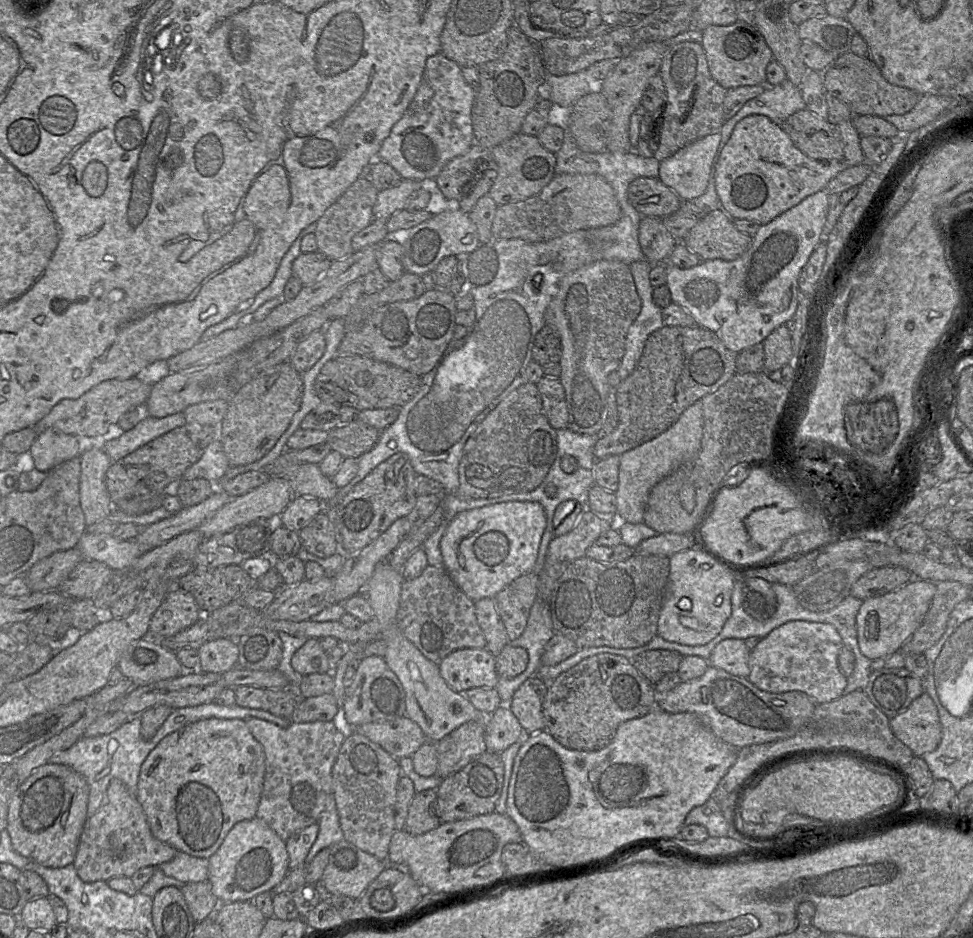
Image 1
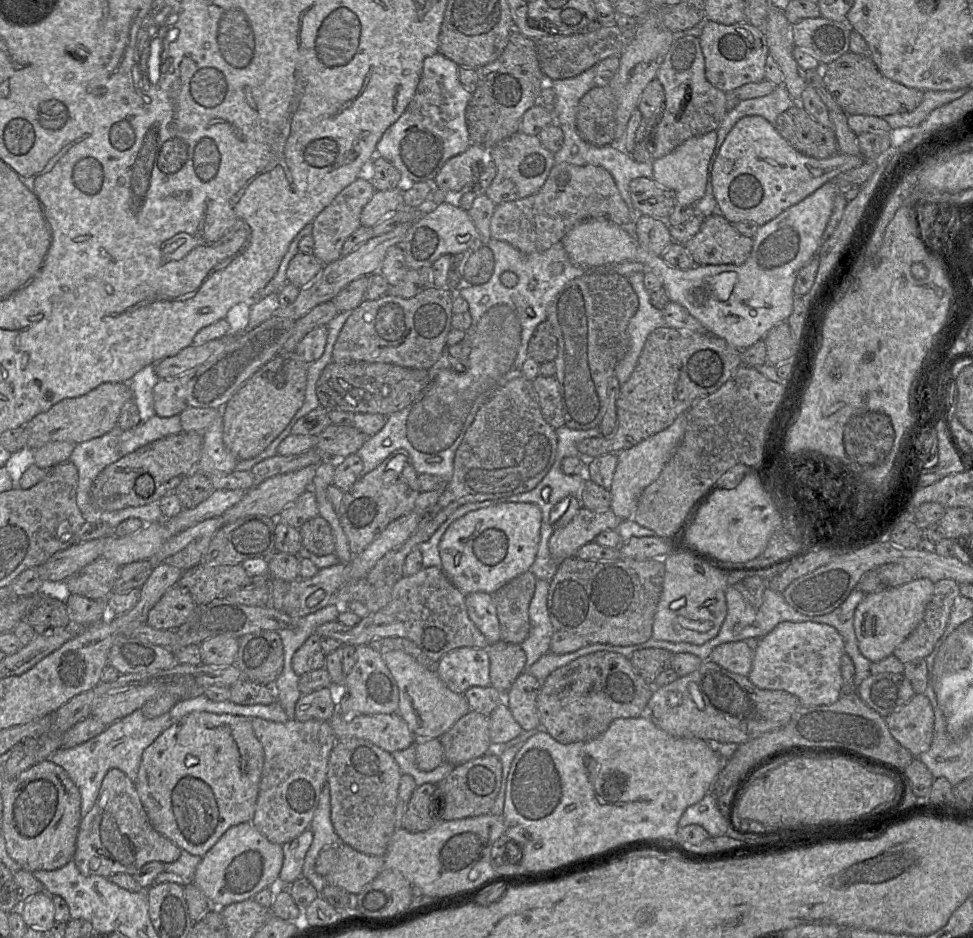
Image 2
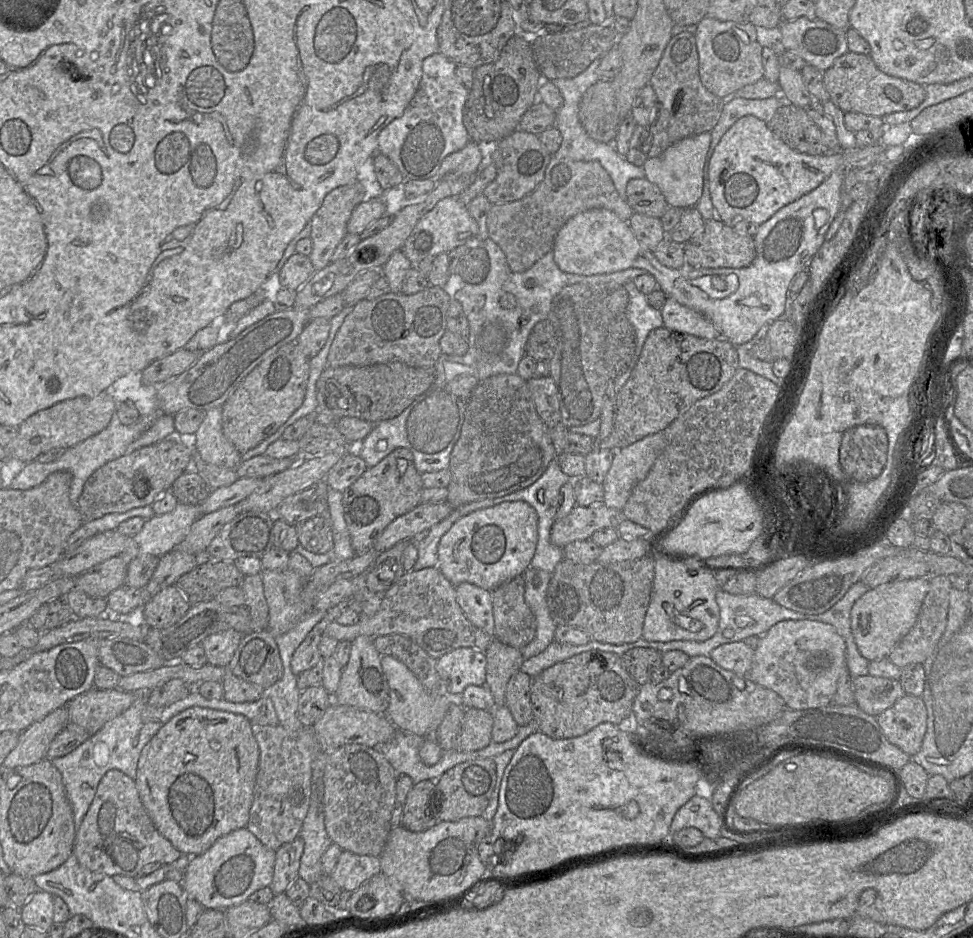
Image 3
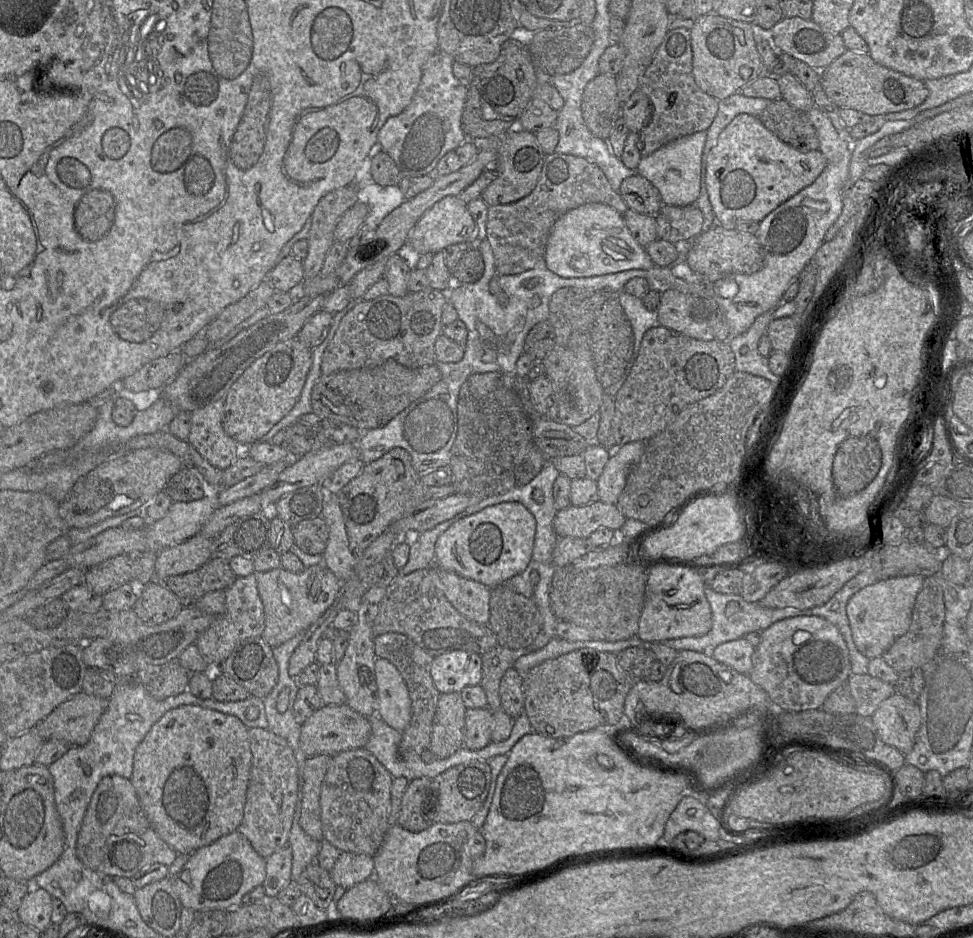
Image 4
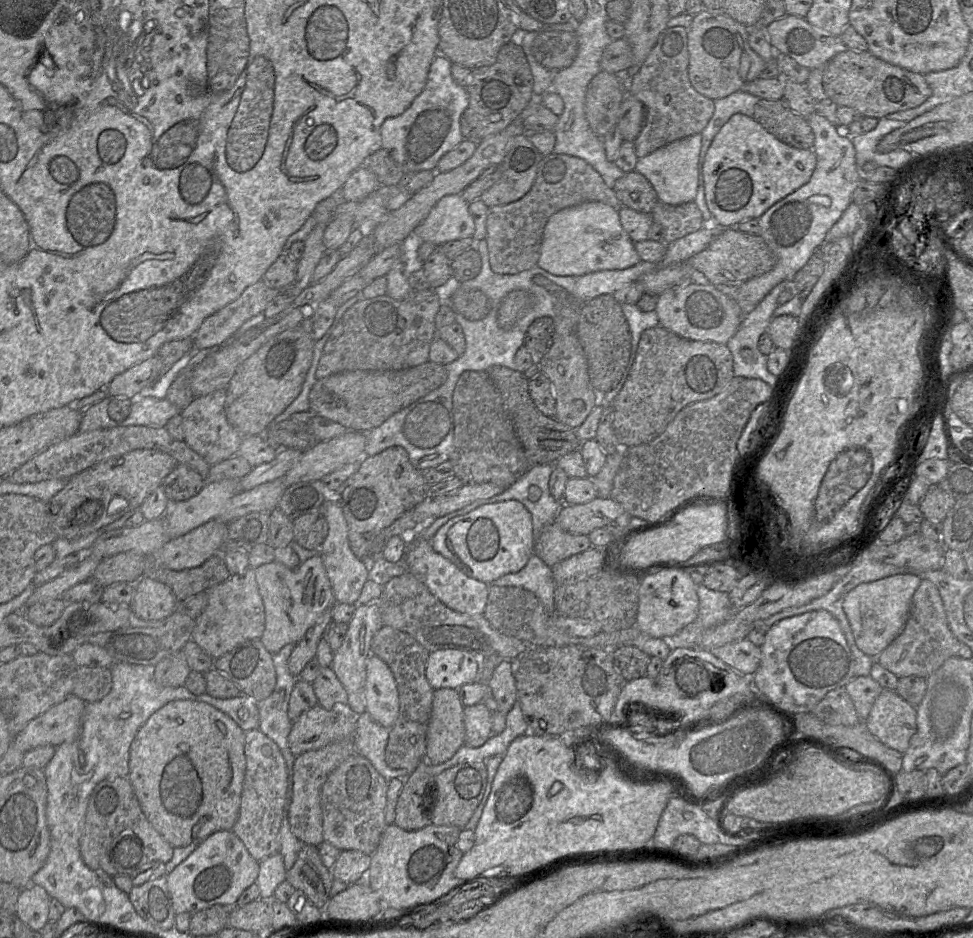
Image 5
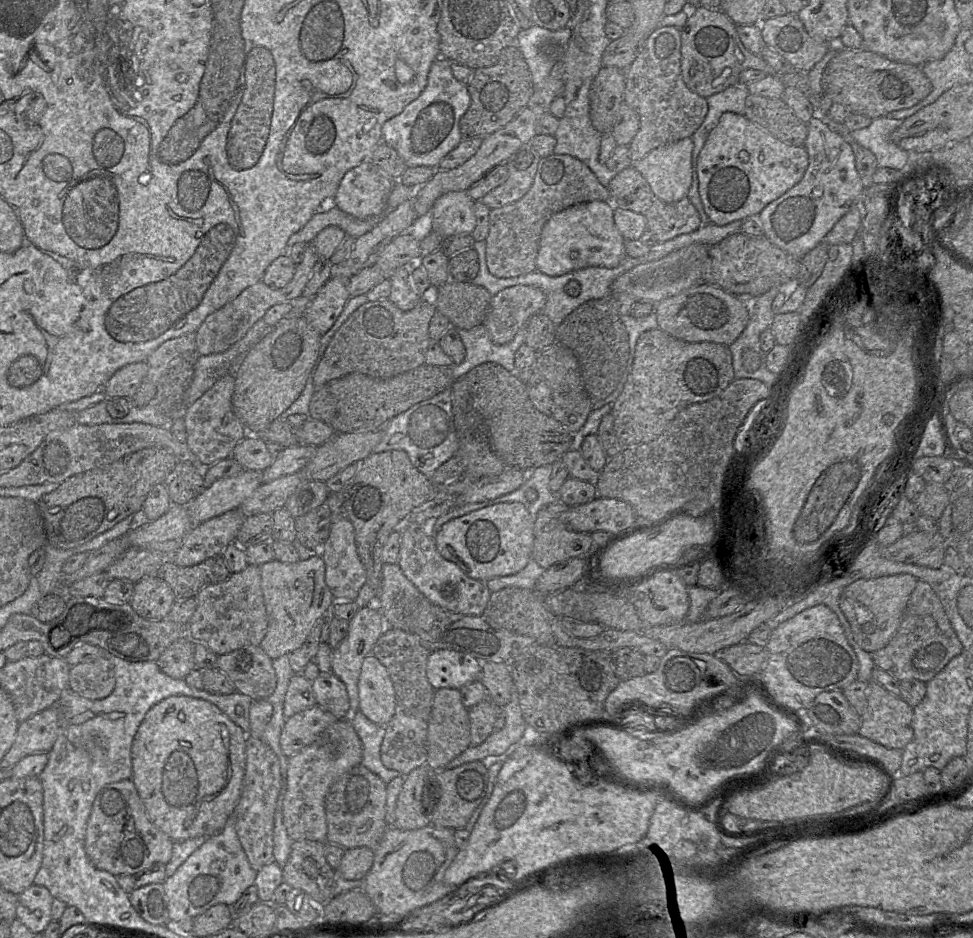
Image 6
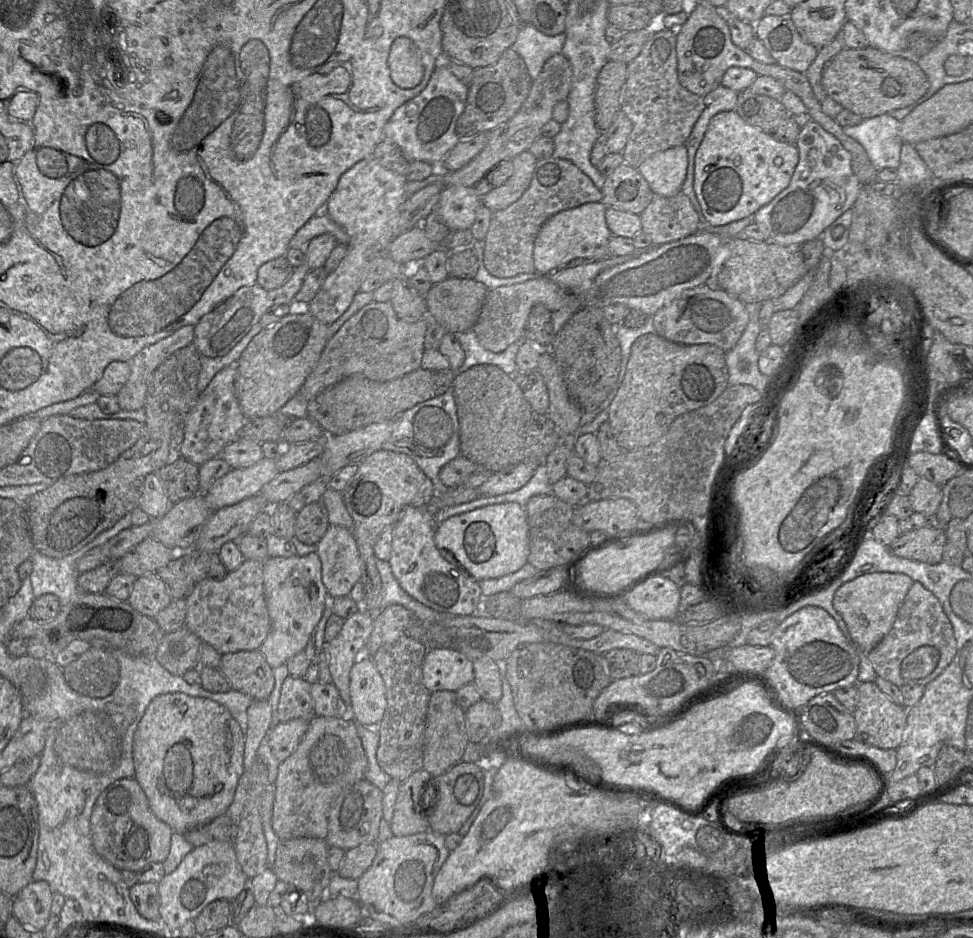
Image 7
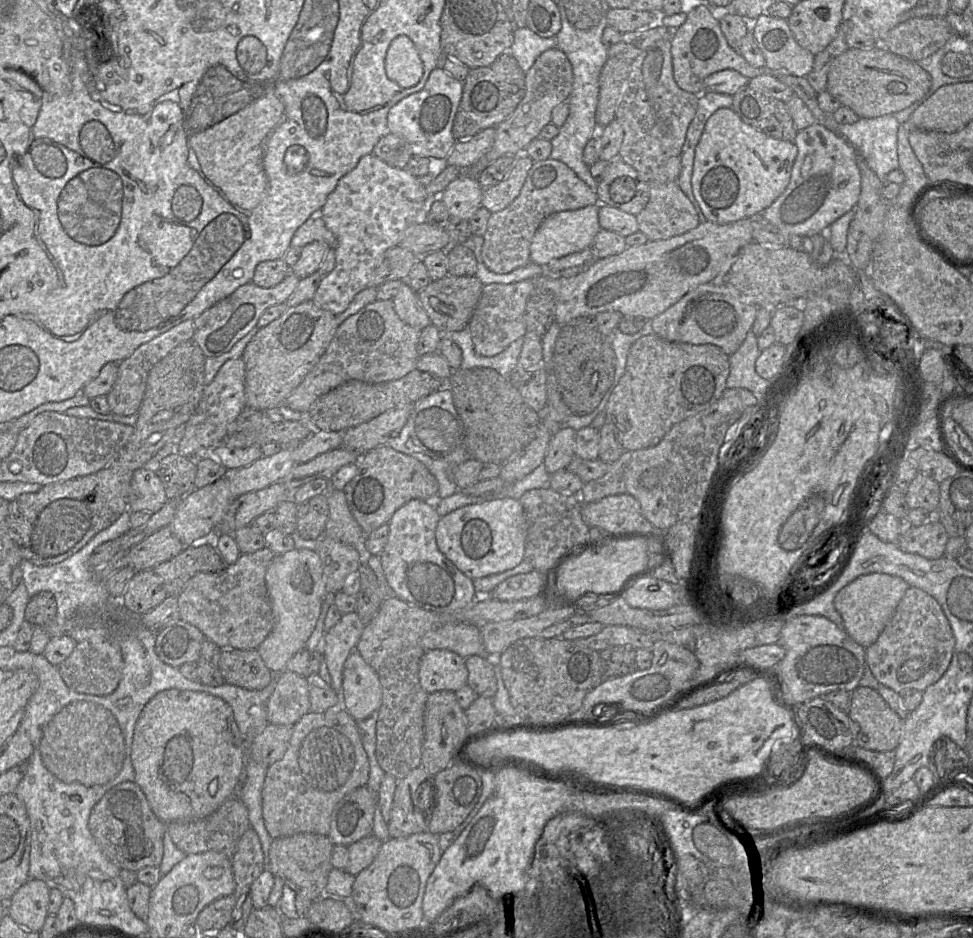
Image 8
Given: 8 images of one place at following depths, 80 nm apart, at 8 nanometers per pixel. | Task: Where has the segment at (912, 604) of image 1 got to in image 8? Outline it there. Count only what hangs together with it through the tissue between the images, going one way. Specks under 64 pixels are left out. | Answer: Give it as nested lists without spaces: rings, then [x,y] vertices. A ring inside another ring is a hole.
[[[885,573],[864,574],[847,584],[834,599],[834,606],[843,619],[846,633],[864,648],[872,645],[909,587],[902,578]]]

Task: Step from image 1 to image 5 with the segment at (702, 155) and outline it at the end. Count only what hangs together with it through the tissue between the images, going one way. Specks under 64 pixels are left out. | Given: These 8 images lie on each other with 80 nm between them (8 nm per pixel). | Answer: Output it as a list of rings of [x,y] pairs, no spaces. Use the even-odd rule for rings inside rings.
[[[701,133],[674,141],[639,158],[634,170],[651,183],[657,193],[658,201],[668,205],[694,202],[698,188],[698,161],[701,145]]]

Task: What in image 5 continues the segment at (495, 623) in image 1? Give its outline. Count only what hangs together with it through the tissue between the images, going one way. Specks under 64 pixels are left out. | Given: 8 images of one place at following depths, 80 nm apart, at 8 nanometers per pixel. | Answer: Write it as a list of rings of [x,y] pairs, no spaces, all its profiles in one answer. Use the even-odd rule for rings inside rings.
[[[412,539],[404,557],[407,570],[421,580],[430,592],[447,607],[470,615],[484,613],[489,584],[467,576],[453,562],[436,552],[431,541]]]

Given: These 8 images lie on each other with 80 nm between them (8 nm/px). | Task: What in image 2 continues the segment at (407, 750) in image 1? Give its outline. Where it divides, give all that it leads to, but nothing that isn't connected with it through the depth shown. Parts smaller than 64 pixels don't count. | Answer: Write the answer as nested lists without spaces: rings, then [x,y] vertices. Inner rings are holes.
[[[336,713],[329,720],[329,724],[338,740],[352,737],[367,740],[389,753],[403,750],[417,740],[397,713],[353,717]]]

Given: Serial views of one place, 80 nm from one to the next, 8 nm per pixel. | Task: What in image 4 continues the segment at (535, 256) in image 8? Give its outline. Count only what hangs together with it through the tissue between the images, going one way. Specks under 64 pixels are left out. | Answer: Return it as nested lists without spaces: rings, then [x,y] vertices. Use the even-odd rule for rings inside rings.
[[[602,203],[579,206],[557,219],[550,231],[543,259],[550,271],[563,278],[593,277],[632,269],[648,270],[655,266],[645,248],[631,235],[623,215]]]

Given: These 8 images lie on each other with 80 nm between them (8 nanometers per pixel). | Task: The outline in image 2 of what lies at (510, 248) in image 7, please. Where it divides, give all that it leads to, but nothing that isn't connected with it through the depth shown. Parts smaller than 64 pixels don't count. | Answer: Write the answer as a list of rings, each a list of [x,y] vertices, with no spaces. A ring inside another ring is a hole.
[[[555,163],[537,193],[496,205],[490,232],[492,239],[505,241],[529,255],[547,250],[561,242],[571,229],[595,218],[605,218],[618,225],[631,221],[631,213],[610,173],[601,166]]]

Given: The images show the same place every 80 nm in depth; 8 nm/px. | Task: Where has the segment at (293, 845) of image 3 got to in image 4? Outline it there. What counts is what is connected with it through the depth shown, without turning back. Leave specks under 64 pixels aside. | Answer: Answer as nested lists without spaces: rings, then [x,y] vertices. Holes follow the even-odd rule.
[[[284,846],[276,850],[266,861],[266,876],[262,883],[267,899],[276,898],[277,894],[291,880],[292,850]]]

